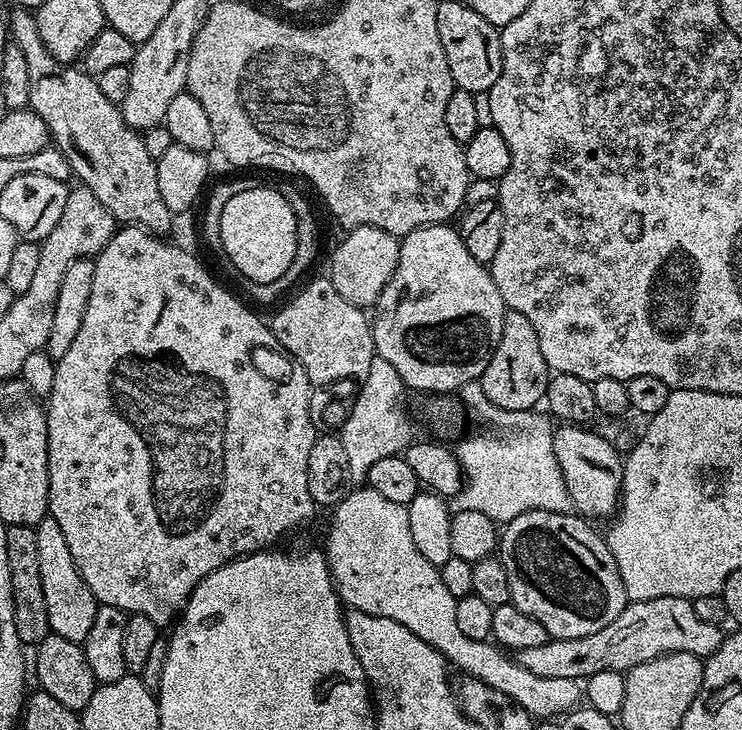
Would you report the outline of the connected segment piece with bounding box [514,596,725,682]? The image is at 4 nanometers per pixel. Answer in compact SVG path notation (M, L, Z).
M673 596L650 598L629 602L622 614L618 614L618 618L610 622L610 626L598 630L598 634L565 640L549 638L543 646L515 653L514 659L541 678L570 678L584 682L594 674L602 674L602 670L629 672L634 666L650 662L650 658L658 658L662 654L681 652L707 658L716 653L724 638L721 625L698 618L691 600Z

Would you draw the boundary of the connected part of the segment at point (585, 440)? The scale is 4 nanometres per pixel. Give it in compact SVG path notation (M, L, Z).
M561 423L552 433L552 449L572 499L572 508L585 518L611 517L620 507L624 461L620 449L609 437L607 440L592 430L588 426Z

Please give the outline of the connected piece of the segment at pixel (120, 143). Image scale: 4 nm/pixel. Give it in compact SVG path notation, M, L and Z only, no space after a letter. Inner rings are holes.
M19 6L13 7L12 17L6 20L10 33L11 43L22 50L26 57L26 67L30 73L30 102L28 107L42 118L48 127L48 135L51 143L59 148L60 152L68 160L72 168L72 176L83 187L89 188L106 206L106 210L121 225L144 228L148 232L168 234L172 228L174 214L166 206L162 194L158 191L158 170L156 169L156 157L147 152L143 135L137 129L132 128L122 118L119 107L110 102L110 98L102 95L98 90L98 82L94 76L89 76L80 66L60 64L50 50L46 50L46 42L42 42L42 34L38 34L38 22L31 11Z

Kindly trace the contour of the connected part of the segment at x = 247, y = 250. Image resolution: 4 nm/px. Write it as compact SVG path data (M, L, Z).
M263 186L252 190L242 190L227 202L222 209L221 249L228 255L228 260L240 271L239 275L254 283L272 283L286 270L290 270L290 262L296 253L296 219L294 210L290 210L290 202L275 187Z

